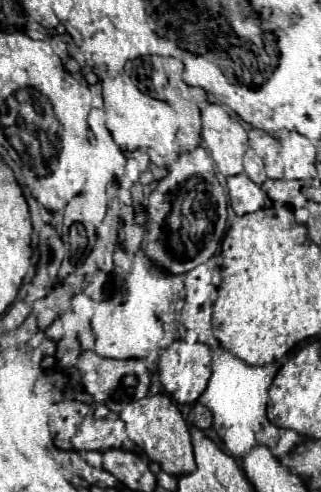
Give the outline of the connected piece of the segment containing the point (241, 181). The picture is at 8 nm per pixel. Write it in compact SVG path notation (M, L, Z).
M245 175L229 177L227 191L229 191L229 205L237 217L247 215L247 213L255 213L261 207L265 207L265 203L267 203L261 187L257 187Z

